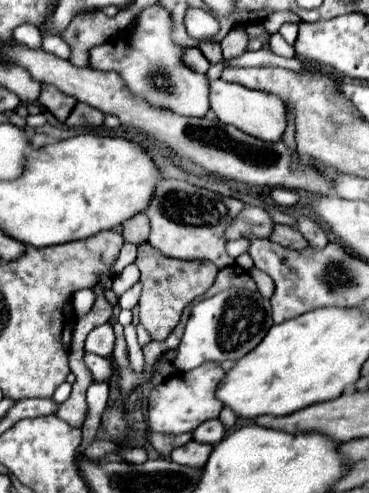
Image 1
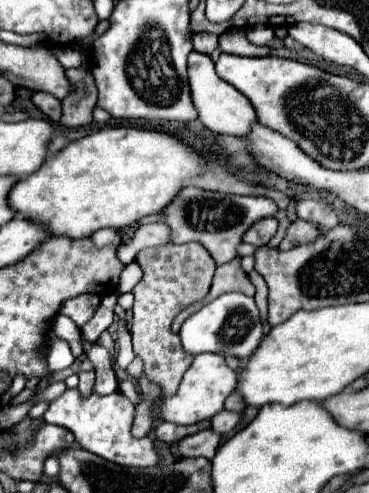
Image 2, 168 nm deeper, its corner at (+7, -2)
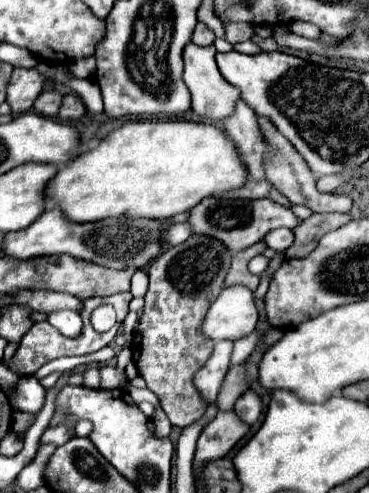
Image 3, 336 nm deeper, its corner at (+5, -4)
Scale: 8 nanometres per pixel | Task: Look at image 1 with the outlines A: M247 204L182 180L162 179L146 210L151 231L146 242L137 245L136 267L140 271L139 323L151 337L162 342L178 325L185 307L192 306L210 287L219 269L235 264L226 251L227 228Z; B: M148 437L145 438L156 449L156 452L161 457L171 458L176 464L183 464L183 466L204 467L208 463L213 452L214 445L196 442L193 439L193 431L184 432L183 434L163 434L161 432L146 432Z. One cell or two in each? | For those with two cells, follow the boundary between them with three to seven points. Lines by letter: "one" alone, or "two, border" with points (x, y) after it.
A: two, border (147, 240), (166, 256), (177, 256), (185, 259), (204, 258), (210, 260), (219, 268)
B: two, border (192, 439), (177, 445), (171, 451), (170, 457)

